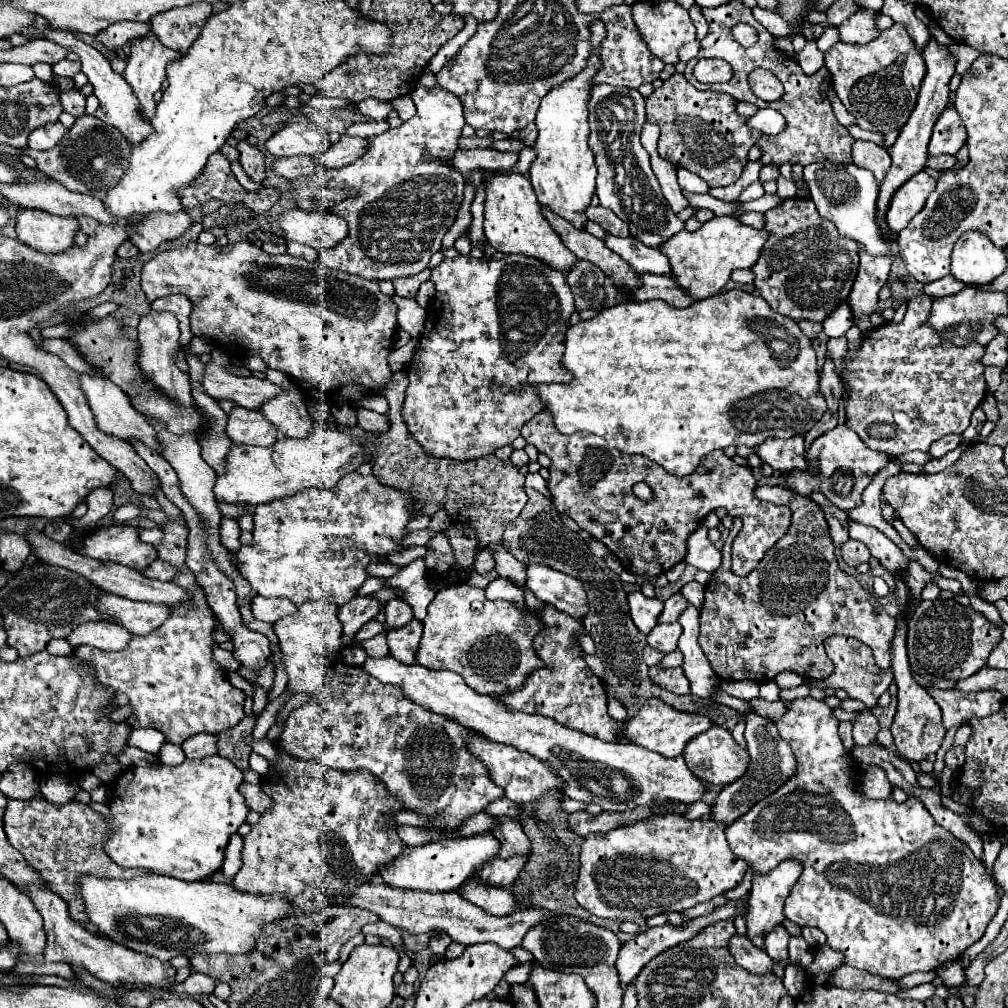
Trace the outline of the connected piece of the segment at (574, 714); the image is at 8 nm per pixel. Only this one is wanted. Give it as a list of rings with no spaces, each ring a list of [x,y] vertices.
[[[545,606],[545,610],[537,616],[543,620],[545,628],[539,632],[533,644],[535,644],[537,656],[545,662],[545,668],[535,670],[527,678],[521,690],[499,696],[497,700],[503,702],[509,710],[543,714],[543,716],[557,720],[563,726],[571,726],[575,730],[587,732],[589,736],[615,742],[623,722],[615,722],[607,714],[605,688],[601,686],[601,680],[587,668],[587,664],[581,658],[581,646],[577,638],[579,638],[583,624],[563,612],[557,612],[553,606]]]

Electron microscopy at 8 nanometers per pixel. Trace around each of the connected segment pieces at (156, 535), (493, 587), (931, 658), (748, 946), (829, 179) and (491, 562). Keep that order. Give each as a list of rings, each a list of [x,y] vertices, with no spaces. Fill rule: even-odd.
[[[153,528],[153,530],[139,530],[139,536],[141,536],[143,542],[157,546],[157,542],[163,540],[163,530],[161,530],[161,528]]]
[[[497,578],[497,580],[493,580],[489,586],[487,586],[487,598],[499,598],[499,600],[509,600],[509,602],[513,602],[513,604],[517,604],[517,606],[525,606],[525,602],[523,602],[523,592],[521,592],[521,588],[517,588],[511,580],[507,580],[507,578]]]
[[[939,598],[935,602],[921,602],[907,622],[907,656],[915,678],[921,682],[935,682],[939,678],[969,678],[987,664],[991,650],[999,642],[999,626],[991,624],[971,606],[961,606],[955,600]]]
[[[733,936],[729,942],[729,952],[733,954],[735,962],[743,966],[751,974],[771,974],[773,972],[773,960],[767,956],[765,950],[753,946],[749,938]]]
[[[819,162],[803,168],[803,180],[809,186],[809,196],[817,206],[821,218],[827,218],[835,224],[839,234],[853,238],[859,246],[865,246],[869,254],[897,254],[897,242],[881,240],[879,224],[875,220],[875,202],[879,194],[879,184],[875,176],[855,164],[837,164],[837,162]]]
[[[481,548],[475,560],[475,570],[479,574],[487,574],[491,568],[495,566],[495,558],[493,558],[493,550],[491,548]]]

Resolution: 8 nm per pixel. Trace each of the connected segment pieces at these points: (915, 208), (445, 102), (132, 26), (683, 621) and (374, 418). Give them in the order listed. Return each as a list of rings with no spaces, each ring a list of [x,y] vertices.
[[[923,170],[909,178],[891,200],[891,206],[887,210],[887,224],[893,234],[901,232],[915,214],[919,214],[925,206],[927,196],[935,190],[935,180]]]
[[[423,84],[415,86],[411,97],[417,114],[403,122],[399,128],[391,128],[381,136],[369,138],[369,150],[339,170],[323,170],[315,176],[303,176],[293,180],[293,200],[297,208],[313,212],[317,202],[321,200],[323,188],[355,188],[359,194],[355,198],[347,198],[333,206],[333,214],[339,214],[349,222],[349,236],[339,242],[335,248],[329,248],[319,254],[319,260],[329,270],[341,270],[347,274],[357,274],[367,280],[393,280],[401,276],[415,276],[429,266],[431,256],[441,248],[441,240],[447,230],[453,226],[457,210],[463,202],[465,178],[453,170],[447,162],[457,150],[457,140],[465,126],[463,108],[455,94],[443,92],[443,88],[433,86],[427,88]]]
[[[117,22],[111,28],[107,28],[105,32],[101,32],[99,36],[95,36],[103,46],[115,50],[117,46],[125,46],[129,40],[145,36],[151,30],[149,22]]]
[[[689,606],[687,612],[679,616],[679,624],[683,626],[683,634],[679,638],[679,650],[683,652],[683,672],[691,682],[691,692],[699,698],[713,700],[715,690],[721,688],[721,680],[715,678],[715,672],[709,666],[701,646],[697,644],[699,634],[699,610]]]
[[[357,410],[357,426],[367,432],[383,432],[389,428],[385,414],[377,414],[371,410]]]

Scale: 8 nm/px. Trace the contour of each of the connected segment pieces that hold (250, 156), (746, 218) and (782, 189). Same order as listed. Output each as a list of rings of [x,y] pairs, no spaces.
[[[247,138],[239,140],[237,150],[241,152],[239,162],[241,162],[243,170],[249,174],[249,178],[255,182],[263,182],[265,180],[265,156],[263,156],[263,152],[257,146],[251,146],[247,142]]]
[[[745,212],[741,218],[739,218],[743,224],[749,224],[753,228],[763,228],[765,226],[765,216],[761,212]]]
[[[783,176],[776,179],[777,194],[781,199],[792,198],[796,196],[796,185],[792,180],[787,180]]]

